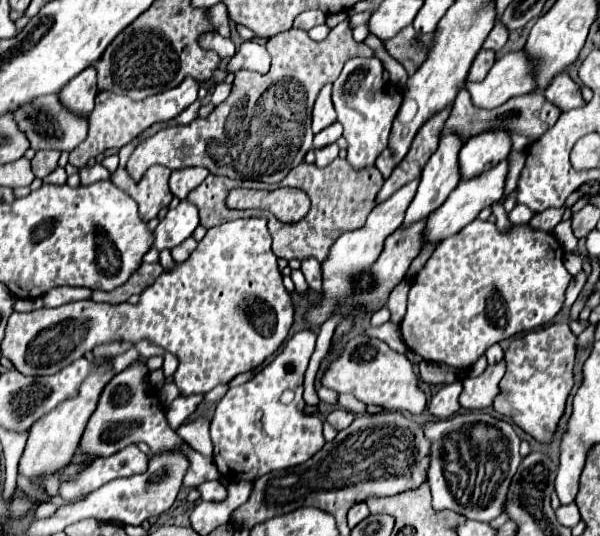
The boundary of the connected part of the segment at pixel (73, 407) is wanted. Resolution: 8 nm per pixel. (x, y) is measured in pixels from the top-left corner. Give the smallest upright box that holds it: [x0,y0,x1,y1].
[18,364,112,482]

